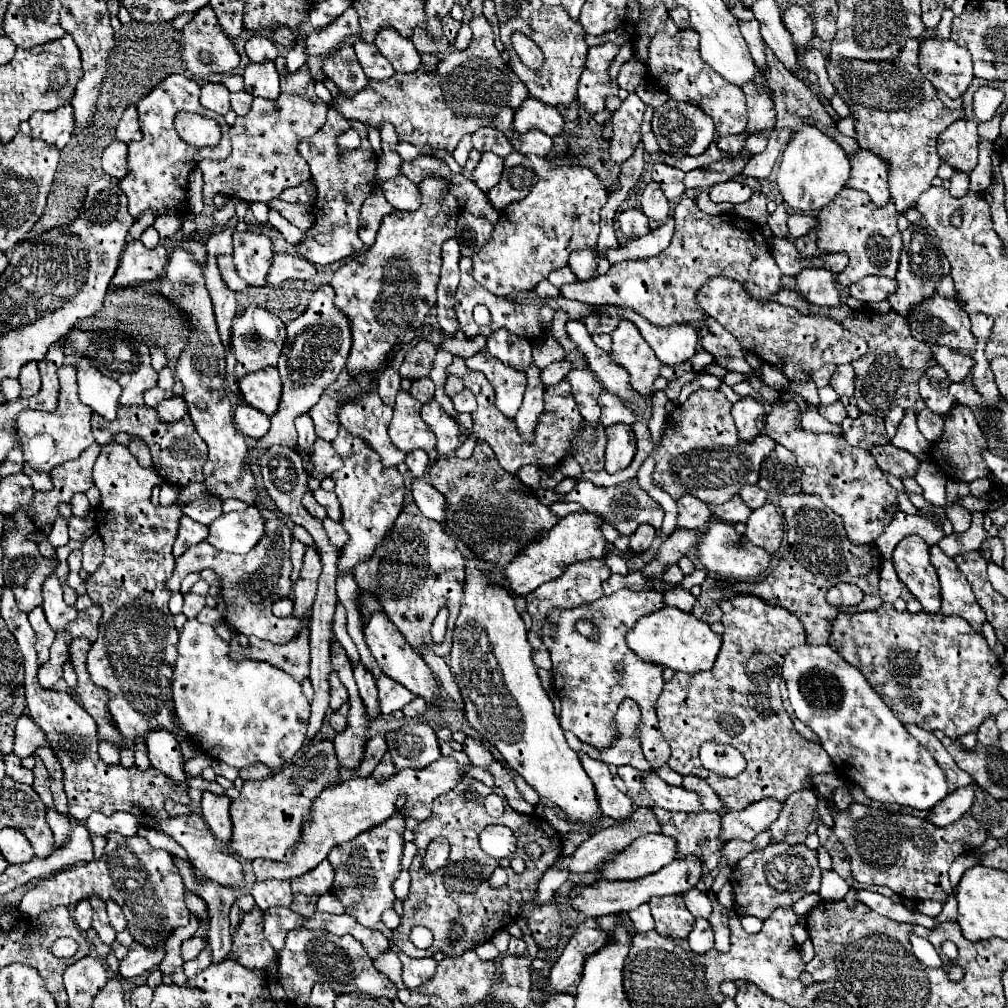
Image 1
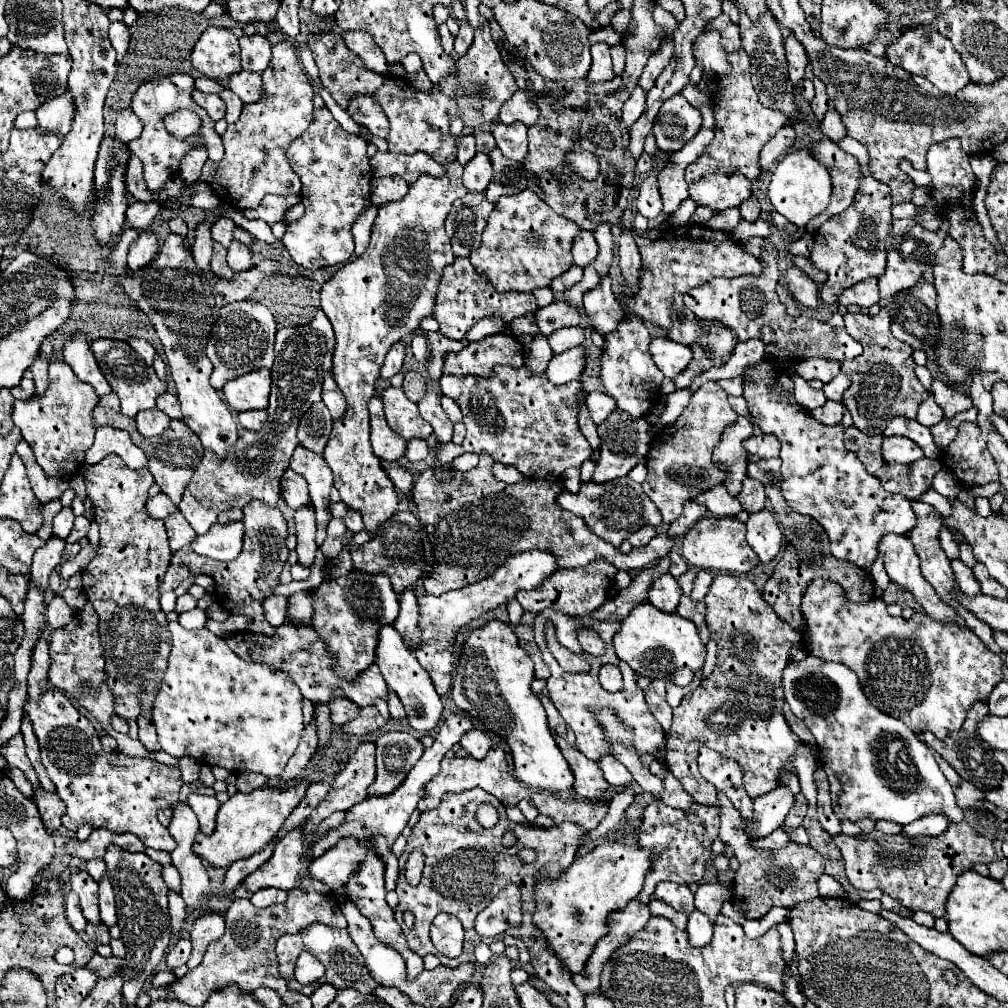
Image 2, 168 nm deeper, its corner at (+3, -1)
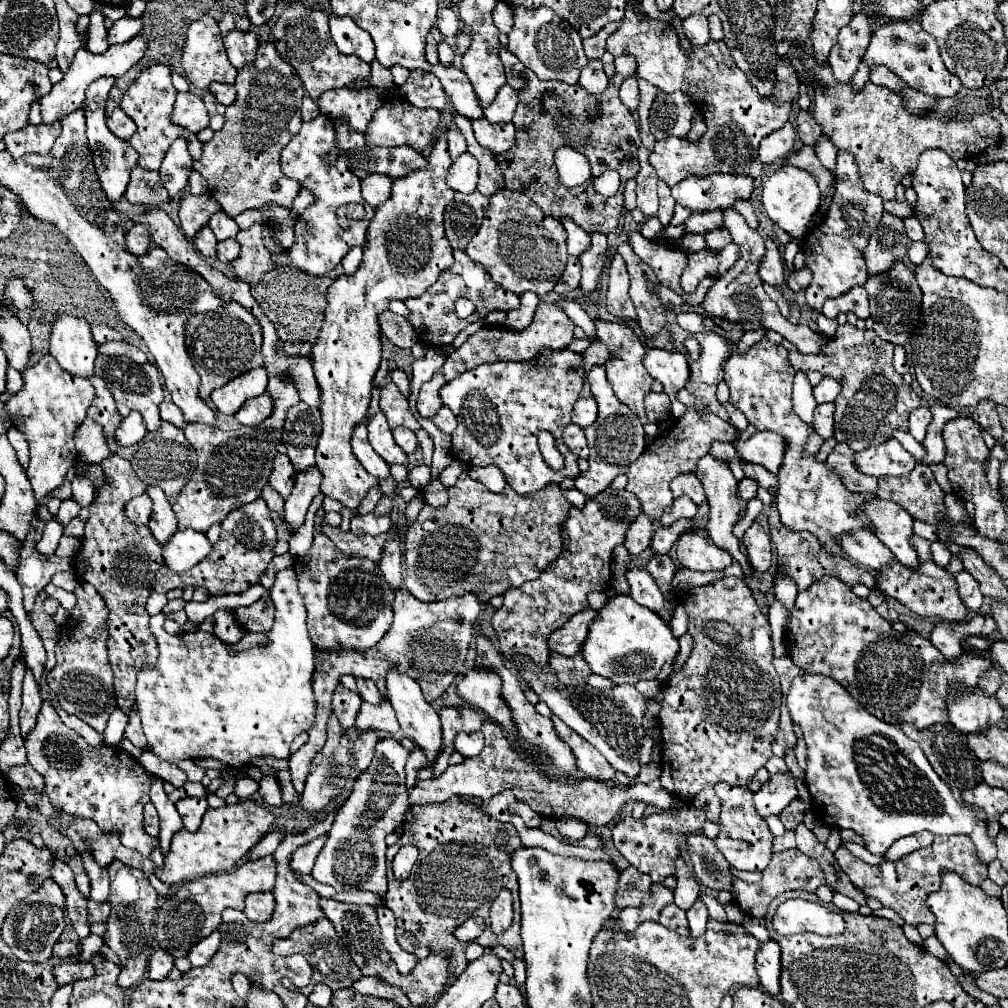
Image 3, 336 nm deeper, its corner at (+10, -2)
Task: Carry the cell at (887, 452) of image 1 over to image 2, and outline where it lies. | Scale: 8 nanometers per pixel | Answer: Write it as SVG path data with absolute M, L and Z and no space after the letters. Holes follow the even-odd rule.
M922 458L910 466L886 462L878 472L876 478L882 482L884 490L892 494L902 494L908 500L918 500L926 490L932 486L934 474L942 468L942 464L934 458Z

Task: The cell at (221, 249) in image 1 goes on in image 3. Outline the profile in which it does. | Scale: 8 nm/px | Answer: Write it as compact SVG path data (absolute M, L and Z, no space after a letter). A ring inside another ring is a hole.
M221 211L219 215L213 215L213 217L211 217L209 227L213 229L217 241L225 241L225 239L229 239L229 237L235 237L237 231L239 231L237 223L235 223L227 213L223 213L223 211Z

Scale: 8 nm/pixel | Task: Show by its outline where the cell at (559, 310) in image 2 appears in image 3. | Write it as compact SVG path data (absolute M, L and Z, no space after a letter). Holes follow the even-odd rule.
M541 303L535 311L533 323L523 329L521 333L513 333L503 325L493 325L493 327L483 327L481 331L477 331L475 335L471 335L459 349L455 349L453 353L447 355L443 367L427 381L423 383L421 391L419 391L419 399L417 399L417 411L421 417L433 419L437 415L437 411L443 407L441 397L439 397L439 389L449 383L453 377L481 365L481 363L495 363L495 361L527 361L533 359L543 347L553 347L553 349L565 349L569 345L569 341L573 339L573 329L575 323L567 317L567 313L555 305L555 303Z

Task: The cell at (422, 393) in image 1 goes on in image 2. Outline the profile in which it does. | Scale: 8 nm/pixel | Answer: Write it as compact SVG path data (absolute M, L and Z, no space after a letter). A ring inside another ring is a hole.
M410 370L410 372L406 372L406 374L404 374L402 390L404 390L404 394L406 394L406 398L408 398L408 400L418 402L418 400L426 394L426 380L424 380L418 372Z

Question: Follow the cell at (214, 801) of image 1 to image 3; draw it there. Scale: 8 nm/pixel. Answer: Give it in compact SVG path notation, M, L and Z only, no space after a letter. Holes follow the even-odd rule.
M187 797L187 799L181 799L175 803L177 805L177 811L183 819L183 825L187 831L197 831L199 825L201 825L201 819L205 815L205 811L209 809L207 801L205 799L199 799L199 797Z

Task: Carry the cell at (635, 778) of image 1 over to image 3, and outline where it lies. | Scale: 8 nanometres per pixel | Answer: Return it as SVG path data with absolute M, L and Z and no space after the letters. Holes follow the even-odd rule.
M555 715L551 719L555 723L555 729L559 731L559 737L575 751L579 771L583 771L587 777L597 781L611 781L615 777L615 769L591 743L587 743L581 735L571 731L571 727L567 727L561 719L555 719Z

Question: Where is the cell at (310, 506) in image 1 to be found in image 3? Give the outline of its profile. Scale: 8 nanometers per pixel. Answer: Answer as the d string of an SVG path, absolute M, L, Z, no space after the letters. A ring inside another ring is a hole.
M279 453L275 457L275 467L273 467L273 473L271 473L271 479L269 479L269 485L283 497L287 499L291 495L291 489L295 485L295 469L289 461L289 457L285 453Z

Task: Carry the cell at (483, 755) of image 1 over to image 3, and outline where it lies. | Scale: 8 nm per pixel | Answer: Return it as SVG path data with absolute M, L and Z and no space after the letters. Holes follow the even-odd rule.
M475 731L475 733L463 733L455 739L455 749L463 755L463 757L475 757L481 753L483 749L483 733Z

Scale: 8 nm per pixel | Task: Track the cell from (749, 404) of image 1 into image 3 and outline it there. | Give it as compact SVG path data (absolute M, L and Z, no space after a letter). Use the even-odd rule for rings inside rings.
M705 455L703 459L699 459L695 475L703 483L707 499L709 499L709 523L707 523L707 531L709 531L711 539L715 539L715 545L723 547L735 561L739 561L741 567L743 567L743 571L745 571L745 575L751 577L753 569L749 567L745 555L739 551L739 539L733 535L733 525L739 521L739 513L741 513L739 499L737 499L737 479L733 477L731 469L727 467L727 461L717 459L713 455Z

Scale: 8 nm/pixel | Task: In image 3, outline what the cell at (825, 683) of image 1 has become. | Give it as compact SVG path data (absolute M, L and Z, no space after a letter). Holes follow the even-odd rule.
M797 675L787 695L787 709L793 723L801 727L807 743L809 763L805 769L805 783L813 795L813 811L821 819L821 823L857 831L865 839L865 847L873 855L883 855L899 837L907 837L919 831L931 831L933 835L969 835L983 863L991 863L997 857L995 843L991 843L991 839L987 837L987 825L983 825L983 821L979 821L969 807L965 807L951 795L951 789L933 771L921 747L913 739L909 739L897 725L887 725L885 721L879 721L877 717L867 713L863 705L843 689L839 681L829 675Z

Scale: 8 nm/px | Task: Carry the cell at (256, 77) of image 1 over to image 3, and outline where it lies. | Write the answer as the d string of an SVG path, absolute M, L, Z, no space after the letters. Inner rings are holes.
M211 83L211 89L209 89L223 105L231 105L237 97L237 89L235 85L229 85L229 83Z

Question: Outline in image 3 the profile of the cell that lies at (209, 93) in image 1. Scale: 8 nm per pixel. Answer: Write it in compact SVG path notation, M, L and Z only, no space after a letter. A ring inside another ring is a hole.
M177 93L175 109L173 109L173 119L181 127L199 133L209 125L209 115L203 99L193 93Z

